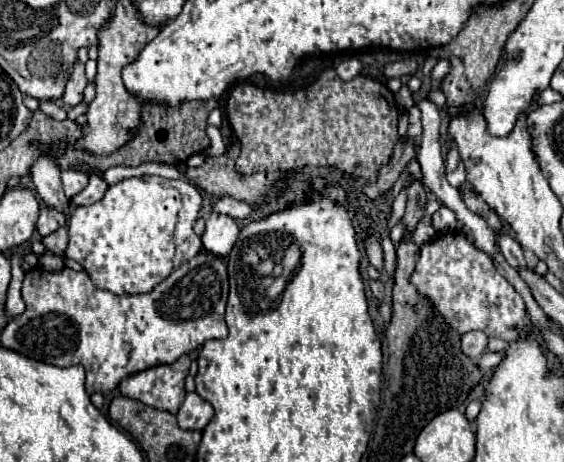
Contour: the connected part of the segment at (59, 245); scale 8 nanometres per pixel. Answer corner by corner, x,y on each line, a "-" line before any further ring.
60,227
58,231
42,237
42,243
46,245
46,249
50,253
56,253
56,255
64,255
66,251
66,245
68,245
68,229
66,227

